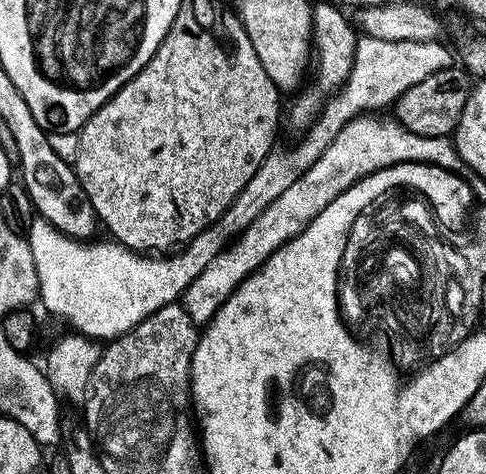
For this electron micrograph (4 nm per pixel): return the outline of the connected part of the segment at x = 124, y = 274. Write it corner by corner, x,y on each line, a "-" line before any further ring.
361,37
349,82
327,101
321,115
305,131
304,140
288,150
280,146
271,151
232,207
181,252
169,256
143,256
123,250
116,242
93,244
76,241
60,234
46,219
36,216
26,237
40,280
39,301
48,311
64,316
79,335
99,342
113,342
126,336
152,314
177,303
209,263
226,251
267,206
320,162
344,126
361,115
380,112
388,105
395,105
399,97
412,87
420,85
433,74
455,67
455,64
455,53
453,56
439,41
387,44
382,40

